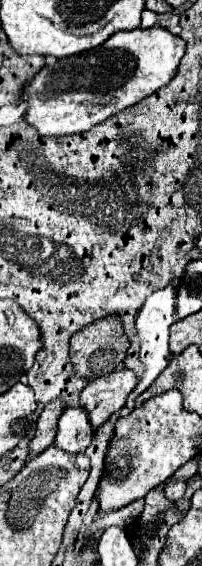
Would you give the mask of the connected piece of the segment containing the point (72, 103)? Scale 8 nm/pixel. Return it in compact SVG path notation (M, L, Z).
M160 26L116 32L116 36L110 36L100 48L44 66L28 84L26 120L40 136L68 136L90 130L168 84L172 76L176 76L184 48L186 42L180 36Z

